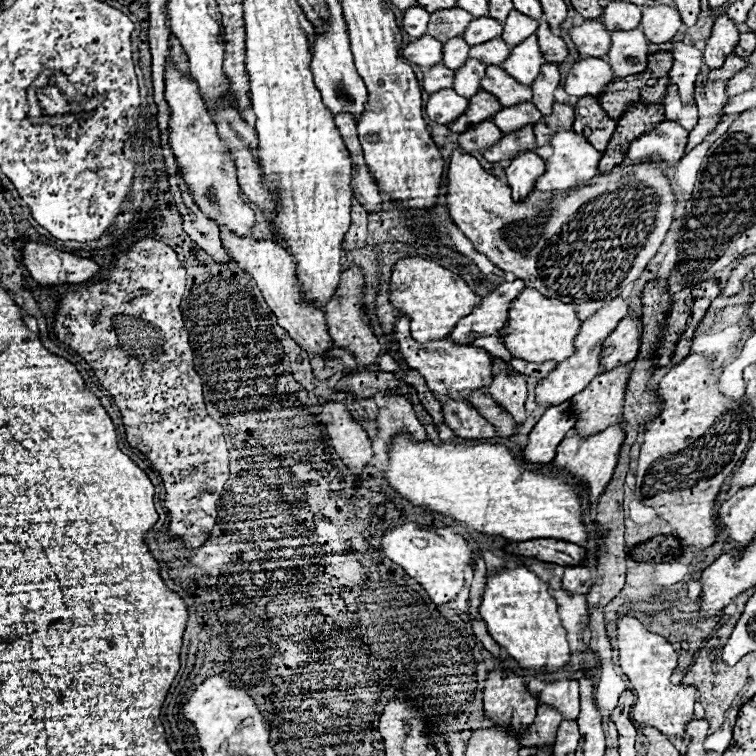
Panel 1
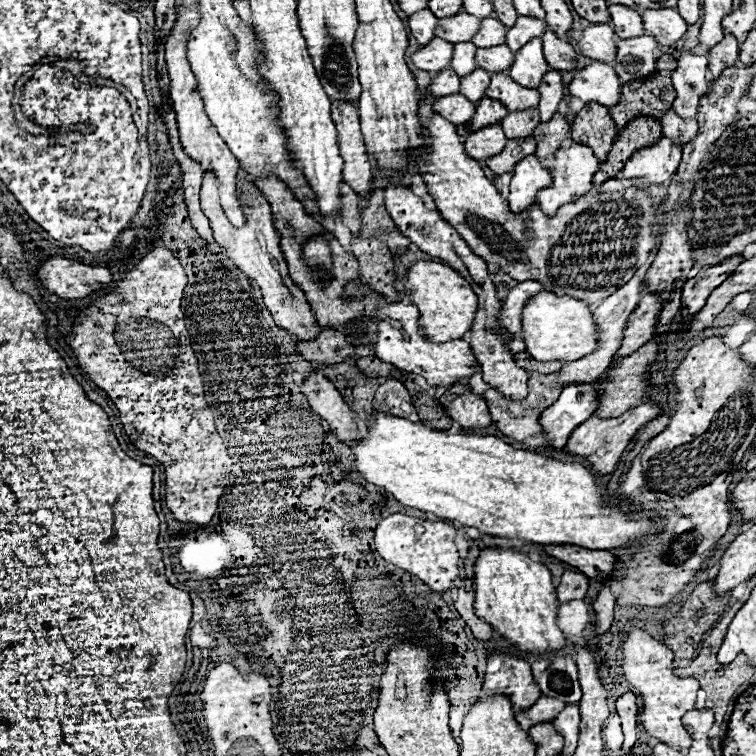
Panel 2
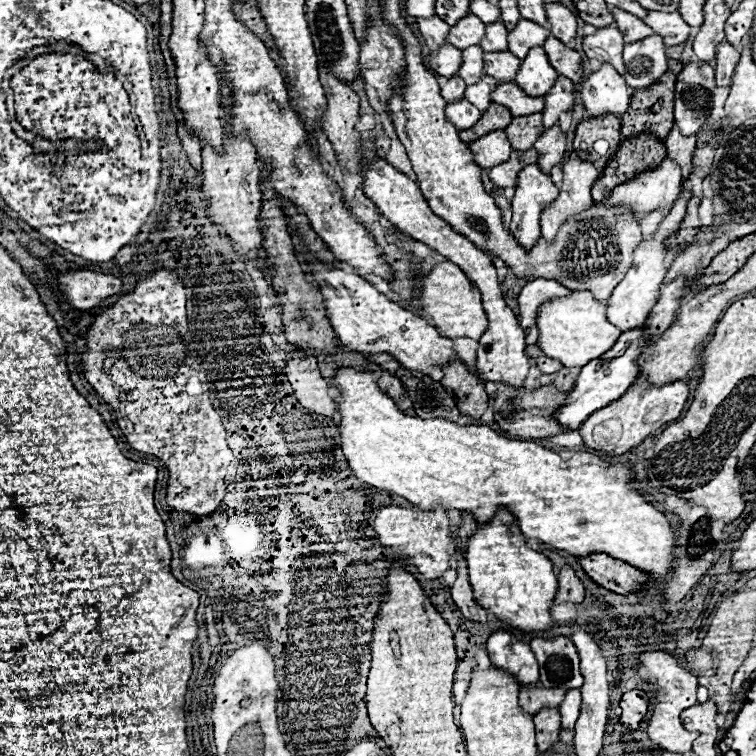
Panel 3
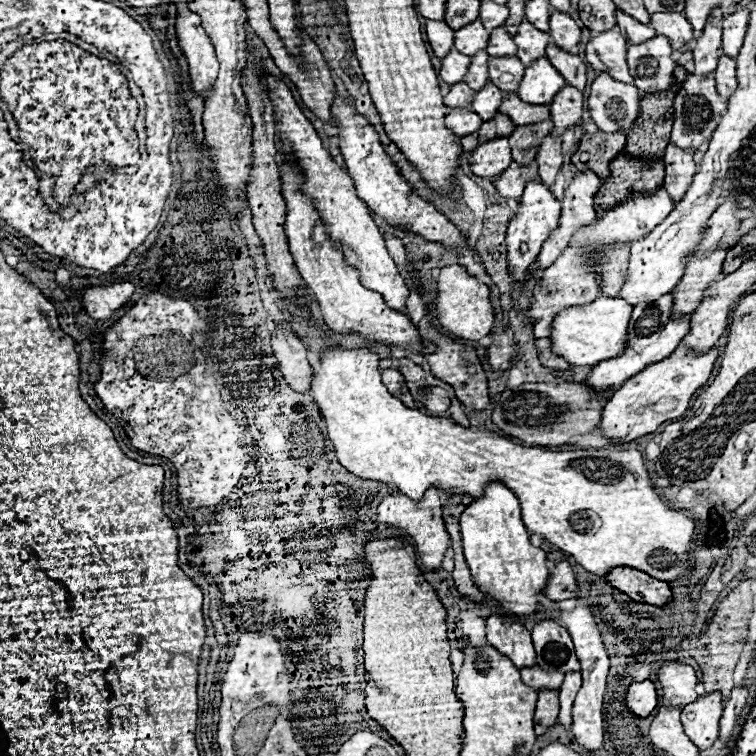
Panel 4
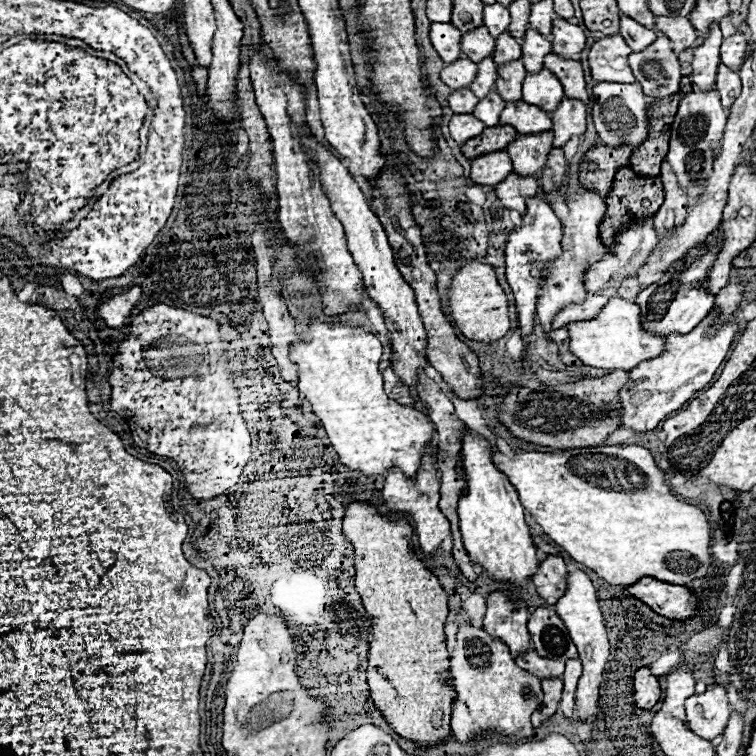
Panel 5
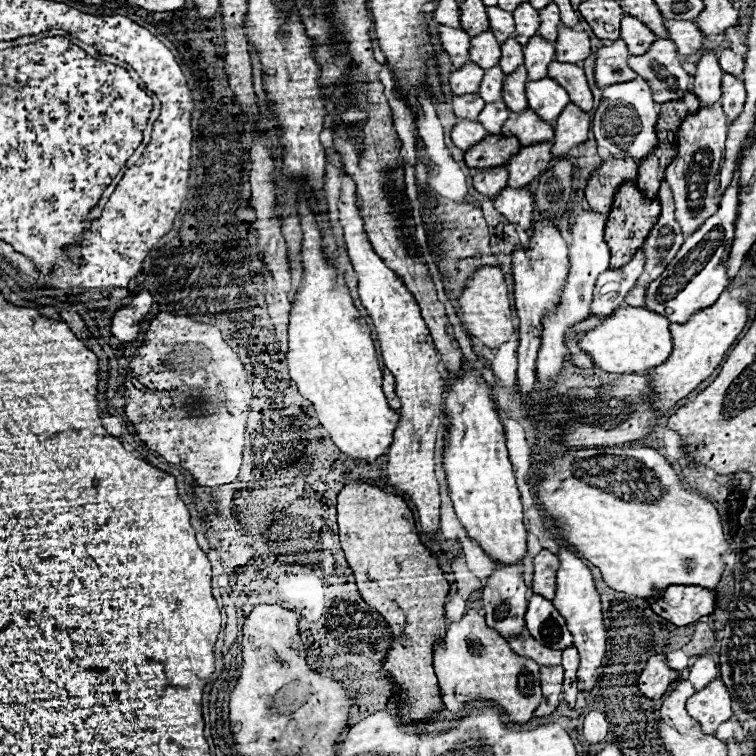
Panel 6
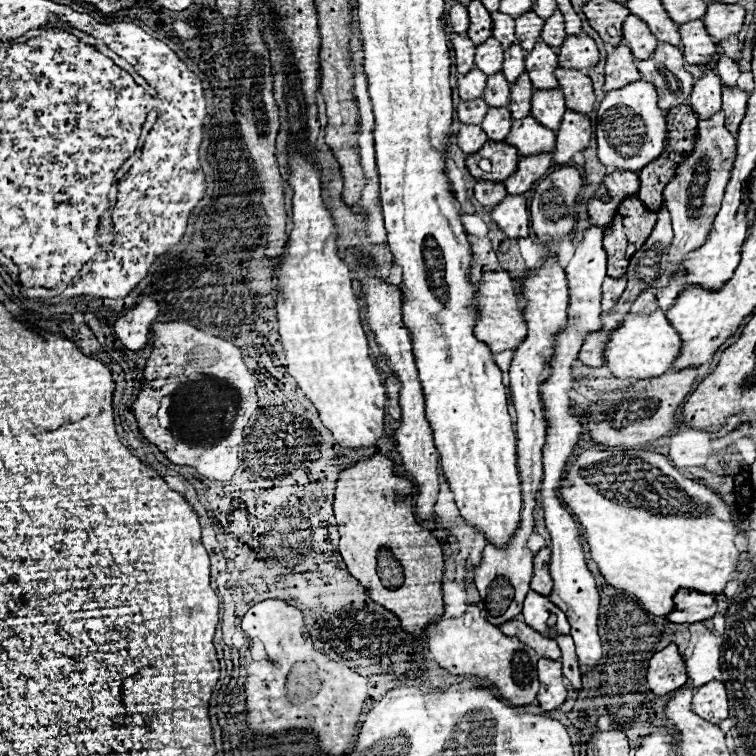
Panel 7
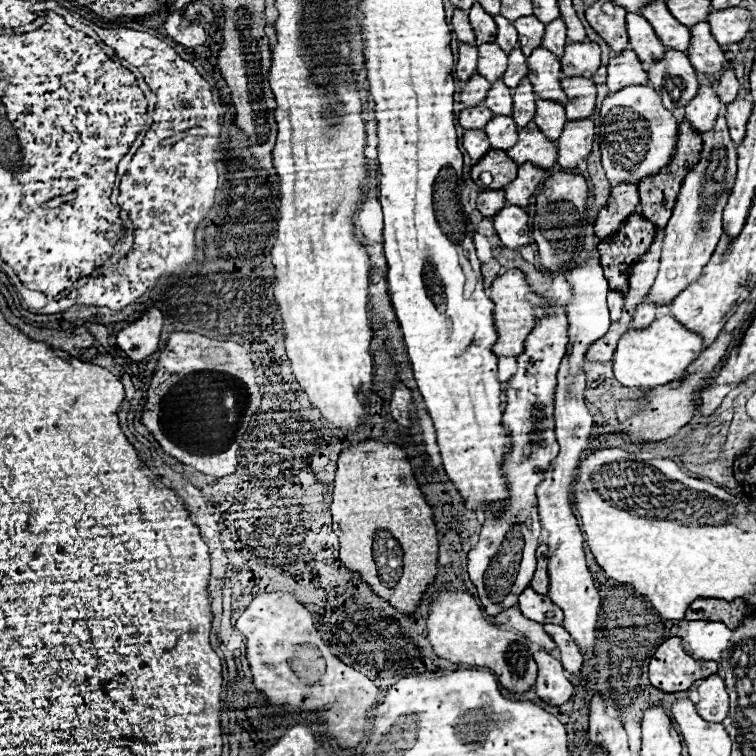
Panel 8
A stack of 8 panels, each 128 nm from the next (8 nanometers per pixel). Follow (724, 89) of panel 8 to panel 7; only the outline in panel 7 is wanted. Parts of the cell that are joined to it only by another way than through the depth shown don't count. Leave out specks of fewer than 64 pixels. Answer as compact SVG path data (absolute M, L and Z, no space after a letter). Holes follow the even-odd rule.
M720 56L716 68L718 68L718 74L720 74L720 78L722 78L722 84L734 88L734 86L736 86L736 80L738 80L738 76L740 76L738 64L736 64L732 58Z

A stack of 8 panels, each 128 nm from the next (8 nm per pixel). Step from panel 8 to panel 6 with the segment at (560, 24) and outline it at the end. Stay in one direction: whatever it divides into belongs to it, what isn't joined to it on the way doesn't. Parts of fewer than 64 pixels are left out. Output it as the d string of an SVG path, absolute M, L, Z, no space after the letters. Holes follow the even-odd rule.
M548 4L548 8L542 8L540 12L540 28L538 28L538 34L542 38L546 38L548 42L554 42L556 40L556 32L558 32L558 26L560 26L560 10L556 8L556 4Z

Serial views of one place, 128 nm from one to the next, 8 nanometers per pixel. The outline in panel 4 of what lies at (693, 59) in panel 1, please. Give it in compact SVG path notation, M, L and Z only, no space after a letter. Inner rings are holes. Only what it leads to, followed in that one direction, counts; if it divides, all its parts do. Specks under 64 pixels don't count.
M688 74L688 78L682 82L682 86L676 94L676 100L674 100L674 128L672 128L670 140L680 148L696 150L706 138L712 136L724 110L726 110L726 104L722 104L718 100L714 76Z

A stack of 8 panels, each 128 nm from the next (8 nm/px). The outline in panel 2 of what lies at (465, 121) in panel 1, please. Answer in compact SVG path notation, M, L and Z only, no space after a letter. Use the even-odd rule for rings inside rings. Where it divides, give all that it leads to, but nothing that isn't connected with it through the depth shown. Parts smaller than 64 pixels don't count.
M484 96L480 100L480 104L476 104L476 112L474 112L472 120L468 120L468 124L460 124L456 128L458 128L458 132L462 132L462 128L464 128L470 134L470 132L476 132L476 130L480 130L484 126L500 122L506 114L508 114L508 110L498 100L492 100L492 98Z

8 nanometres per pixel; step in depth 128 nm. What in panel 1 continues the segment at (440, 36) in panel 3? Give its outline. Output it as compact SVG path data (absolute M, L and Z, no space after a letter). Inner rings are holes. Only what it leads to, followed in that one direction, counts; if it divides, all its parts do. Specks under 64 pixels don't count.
M420 6L408 8L408 10L404 10L402 28L404 28L404 32L406 32L408 36L420 38L420 36L426 34L428 18L430 18L430 12L424 12L424 8L420 8Z

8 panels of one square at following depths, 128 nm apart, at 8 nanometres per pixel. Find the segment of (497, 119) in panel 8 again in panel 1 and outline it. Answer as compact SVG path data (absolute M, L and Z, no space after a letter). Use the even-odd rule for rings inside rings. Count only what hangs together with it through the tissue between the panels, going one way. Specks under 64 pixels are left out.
M468 58L468 60L464 62L464 66L456 70L454 86L452 86L452 88L454 88L460 96L464 96L464 98L474 96L474 94L478 92L478 88L480 88L480 80L484 78L484 68L486 68L486 66L480 64L478 60Z

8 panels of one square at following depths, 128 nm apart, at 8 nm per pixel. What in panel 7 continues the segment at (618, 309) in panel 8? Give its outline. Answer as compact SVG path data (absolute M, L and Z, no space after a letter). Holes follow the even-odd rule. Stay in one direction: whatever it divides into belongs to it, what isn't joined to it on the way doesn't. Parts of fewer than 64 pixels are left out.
M626 274L620 276L620 278L606 276L606 280L602 284L602 308L604 310L610 310L618 302L618 298L622 296L626 284L628 284L628 276Z

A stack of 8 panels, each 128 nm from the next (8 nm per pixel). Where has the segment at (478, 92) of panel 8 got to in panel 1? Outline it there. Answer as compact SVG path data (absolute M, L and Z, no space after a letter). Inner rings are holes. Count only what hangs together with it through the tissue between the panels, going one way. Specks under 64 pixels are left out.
M422 36L420 40L410 42L402 56L418 66L432 66L442 62L442 44L438 40L432 40L432 36Z

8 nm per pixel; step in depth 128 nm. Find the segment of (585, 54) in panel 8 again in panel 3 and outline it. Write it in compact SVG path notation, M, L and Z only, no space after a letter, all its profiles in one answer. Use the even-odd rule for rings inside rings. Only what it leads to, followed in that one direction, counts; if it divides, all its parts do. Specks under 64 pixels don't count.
M544 4L548 12L548 22L552 34L568 44L572 38L576 38L576 16L562 4Z

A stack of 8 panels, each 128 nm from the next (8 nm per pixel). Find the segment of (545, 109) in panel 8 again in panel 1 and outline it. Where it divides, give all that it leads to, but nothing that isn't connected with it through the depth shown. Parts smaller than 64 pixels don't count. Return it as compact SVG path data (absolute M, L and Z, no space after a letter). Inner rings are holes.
M528 36L528 40L524 40L522 44L518 44L516 48L510 50L508 60L504 60L504 64L500 64L512 78L516 78L522 84L532 84L534 78L540 74L540 66L544 64L544 58L540 54L538 48L538 40L536 36Z

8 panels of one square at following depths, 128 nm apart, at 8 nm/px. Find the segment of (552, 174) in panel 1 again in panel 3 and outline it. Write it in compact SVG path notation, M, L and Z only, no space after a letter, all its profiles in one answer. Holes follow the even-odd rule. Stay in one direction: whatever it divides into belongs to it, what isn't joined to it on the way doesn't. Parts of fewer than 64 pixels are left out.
M570 156L564 162L564 178L562 178L560 194L550 206L544 206L544 210L540 214L542 236L548 242L554 240L560 224L568 216L574 216L574 214L590 208L590 204L592 204L590 188L598 176L600 176L600 172L588 160Z

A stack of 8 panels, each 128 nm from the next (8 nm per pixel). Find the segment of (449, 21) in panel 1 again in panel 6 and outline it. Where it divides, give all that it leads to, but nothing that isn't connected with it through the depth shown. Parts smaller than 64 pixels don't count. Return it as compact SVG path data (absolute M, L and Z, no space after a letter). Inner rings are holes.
M482 32L480 36L470 38L470 60L474 64L486 70L496 66L498 58L500 58L498 40L492 36L492 32Z

